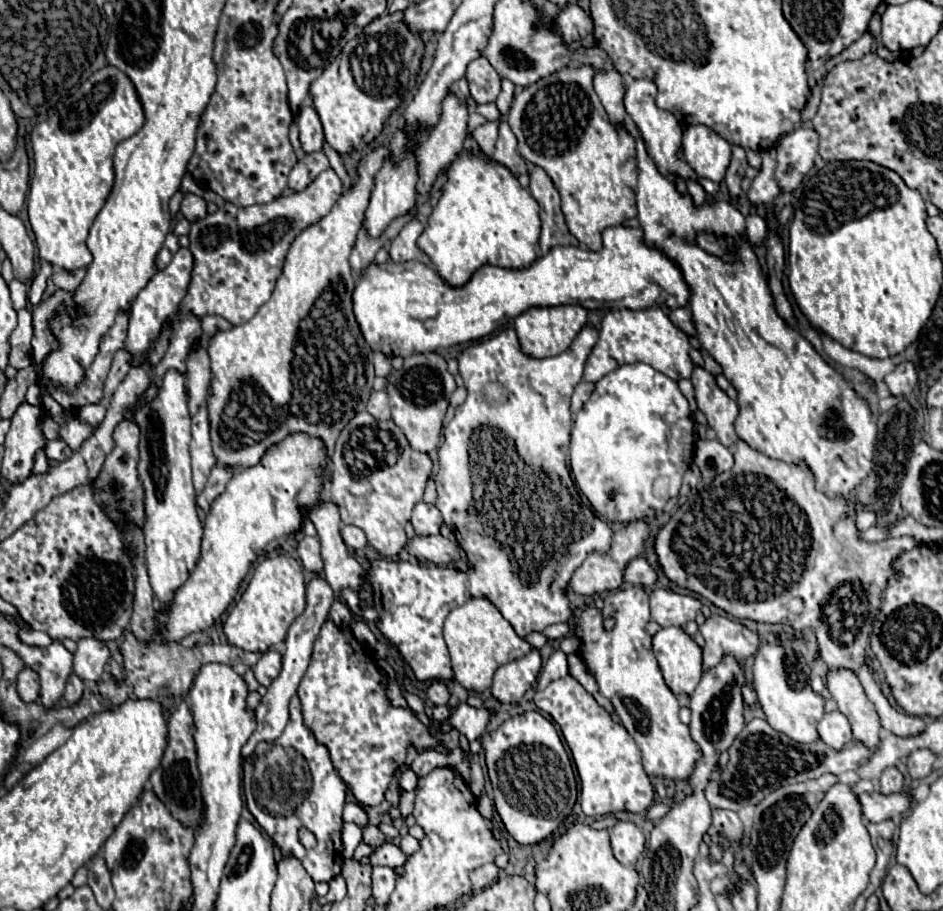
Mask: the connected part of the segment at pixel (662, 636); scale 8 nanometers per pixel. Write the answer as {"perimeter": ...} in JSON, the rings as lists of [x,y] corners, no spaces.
{"perimeter":[[[661,628],[653,636],[653,654],[673,694],[691,694],[701,680],[701,648],[681,628]]]}

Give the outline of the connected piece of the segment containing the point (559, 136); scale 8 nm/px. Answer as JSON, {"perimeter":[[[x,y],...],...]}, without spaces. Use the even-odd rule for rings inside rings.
{"perimeter":[[[565,66],[533,86],[523,88],[511,104],[507,122],[517,138],[517,152],[541,166],[555,182],[561,194],[561,208],[569,226],[569,232],[585,244],[589,250],[601,250],[601,232],[609,226],[619,226],[637,216],[635,188],[637,188],[637,162],[635,162],[635,138],[621,124],[613,124],[601,106],[595,90],[593,66]]]}

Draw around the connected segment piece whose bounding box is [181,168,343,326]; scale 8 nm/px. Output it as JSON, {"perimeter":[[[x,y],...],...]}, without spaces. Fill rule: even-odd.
{"perimeter":[[[329,168],[303,192],[279,196],[269,204],[253,204],[247,208],[225,202],[215,214],[207,214],[207,218],[193,222],[189,250],[195,258],[195,268],[187,296],[183,298],[181,316],[185,316],[185,312],[199,318],[215,314],[229,320],[233,326],[253,318],[259,306],[269,300],[291,242],[305,226],[319,222],[341,194],[343,184]]]}

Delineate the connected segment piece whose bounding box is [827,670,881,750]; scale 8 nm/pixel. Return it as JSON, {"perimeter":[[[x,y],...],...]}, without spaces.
{"perimeter":[[[829,670],[827,686],[839,710],[849,718],[855,740],[871,750],[877,748],[881,742],[881,720],[857,676],[851,670]]]}

